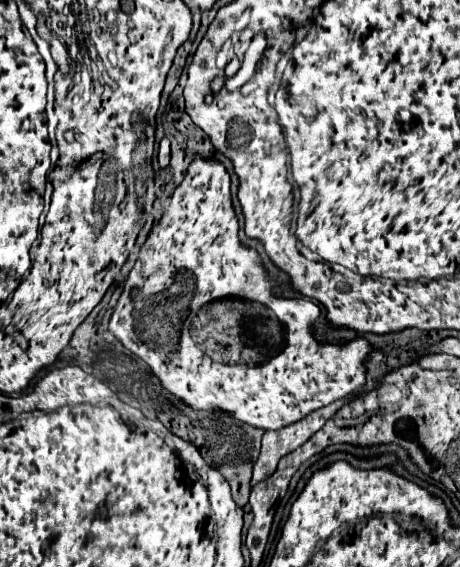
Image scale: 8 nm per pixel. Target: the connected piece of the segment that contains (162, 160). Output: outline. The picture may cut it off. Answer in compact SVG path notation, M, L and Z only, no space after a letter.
M162 138L160 148L158 148L158 164L160 164L160 168L166 168L168 162L170 162L170 142L168 142L168 138Z

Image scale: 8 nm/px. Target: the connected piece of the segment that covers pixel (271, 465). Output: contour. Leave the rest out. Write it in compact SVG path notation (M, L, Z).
M348 396L346 400L340 400L340 402L332 402L330 406L324 406L320 410L314 410L312 414L308 414L300 422L294 422L294 424L284 426L280 430L266 430L262 436L262 452L254 464L252 484L266 480L276 470L278 460L282 456L290 454L292 450L296 450L304 442L308 442L308 438L314 432L318 432L326 424L326 420L330 420L334 416L334 412L340 406L344 406L348 400L352 400L352 396Z

